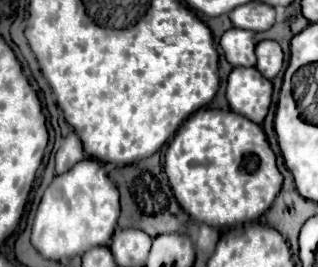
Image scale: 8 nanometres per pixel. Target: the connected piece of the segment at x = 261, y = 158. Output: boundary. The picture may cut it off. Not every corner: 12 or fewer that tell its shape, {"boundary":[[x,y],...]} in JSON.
{"boundary":[[200,109],[164,157],[184,211],[256,221],[282,175],[260,125]]}

